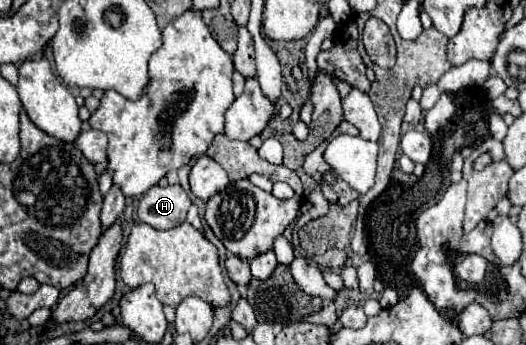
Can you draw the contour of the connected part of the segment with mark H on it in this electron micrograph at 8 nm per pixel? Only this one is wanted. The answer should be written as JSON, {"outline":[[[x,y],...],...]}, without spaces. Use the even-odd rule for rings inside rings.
{"outline":[[[179,184],[153,186],[141,198],[137,216],[141,222],[153,226],[155,230],[169,230],[185,220],[189,206],[191,200]]]}

